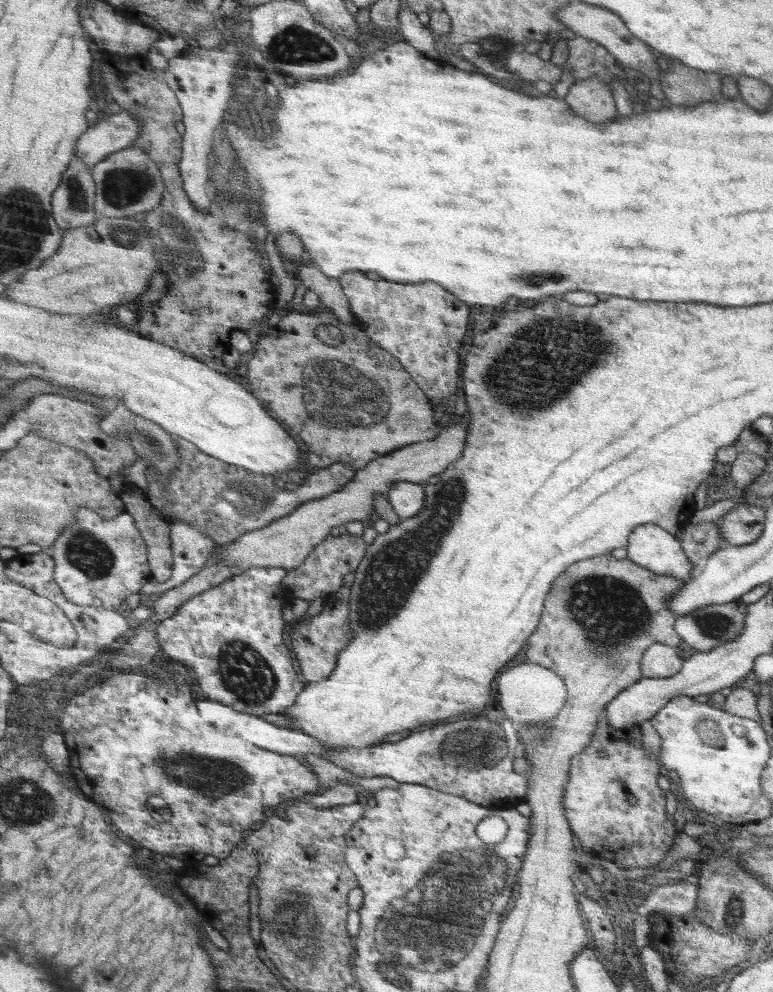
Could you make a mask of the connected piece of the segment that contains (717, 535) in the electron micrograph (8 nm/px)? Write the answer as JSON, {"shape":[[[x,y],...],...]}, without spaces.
{"shape":[[[714,522],[689,524],[678,536],[682,541],[683,551],[690,557],[694,571],[700,570],[712,554],[727,545],[723,533]]]}

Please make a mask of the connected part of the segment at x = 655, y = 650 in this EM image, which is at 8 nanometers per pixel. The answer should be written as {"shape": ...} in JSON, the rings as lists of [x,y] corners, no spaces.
{"shape":[[[654,643],[647,648],[640,666],[642,678],[668,678],[683,668],[684,660],[676,648],[665,644]]]}

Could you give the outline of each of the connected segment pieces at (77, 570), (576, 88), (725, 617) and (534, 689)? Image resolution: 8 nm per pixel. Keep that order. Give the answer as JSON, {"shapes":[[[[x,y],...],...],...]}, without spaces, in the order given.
{"shapes":[[[[85,506],[79,510],[76,523],[65,528],[53,550],[53,557],[57,562],[55,577],[74,604],[117,610],[126,605],[128,596],[140,593],[144,590],[144,585],[155,580],[151,569],[150,546],[144,538],[143,531],[136,525],[136,519],[129,512],[116,518],[107,518],[94,508]]],[[[598,76],[575,82],[564,100],[575,111],[576,116],[584,116],[590,121],[611,122],[619,116],[610,85]]],[[[742,601],[711,604],[687,615],[676,617],[674,627],[692,648],[709,651],[743,633],[747,605]]],[[[532,662],[518,664],[502,672],[498,679],[498,690],[503,711],[518,724],[551,720],[563,710],[567,702],[567,688],[563,680],[552,670]]]]}

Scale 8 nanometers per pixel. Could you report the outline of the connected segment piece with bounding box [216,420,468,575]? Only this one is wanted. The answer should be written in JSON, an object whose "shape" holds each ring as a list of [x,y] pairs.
{"shape":[[[466,420],[456,424],[448,424],[443,432],[432,440],[420,444],[411,444],[392,452],[383,458],[378,458],[358,470],[355,478],[342,490],[323,496],[322,499],[312,499],[292,511],[283,519],[276,520],[267,527],[247,532],[239,539],[220,545],[218,563],[231,566],[238,575],[250,568],[284,568],[300,567],[308,558],[310,552],[330,535],[335,526],[351,522],[364,522],[368,514],[374,512],[376,495],[388,496],[390,488],[400,481],[425,484],[436,474],[447,470],[452,463],[456,463],[463,456],[463,449],[467,440]]]}

